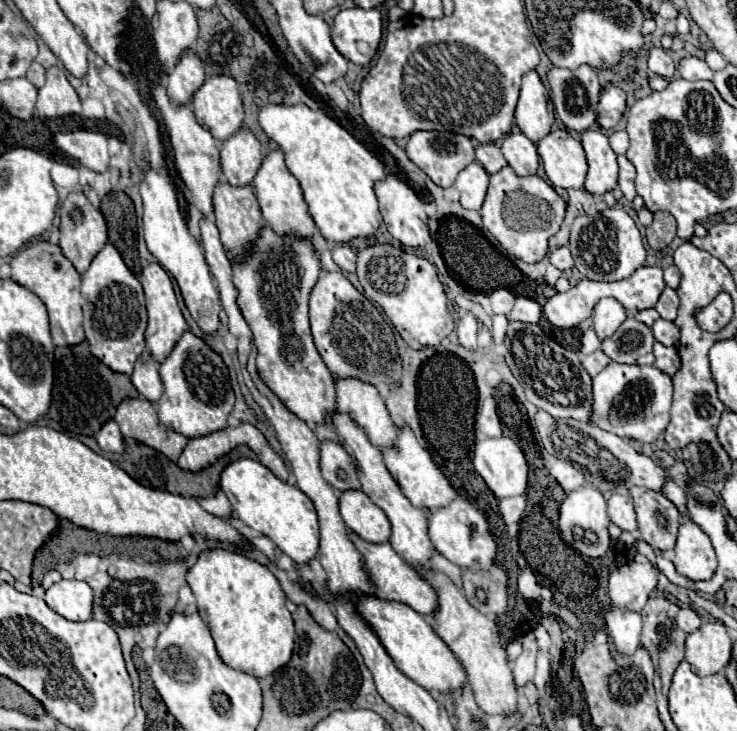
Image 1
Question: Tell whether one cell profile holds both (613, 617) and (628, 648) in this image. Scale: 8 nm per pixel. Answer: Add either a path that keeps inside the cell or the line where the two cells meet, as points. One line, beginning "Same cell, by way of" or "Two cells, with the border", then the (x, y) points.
Same cell, by way of (621, 633)

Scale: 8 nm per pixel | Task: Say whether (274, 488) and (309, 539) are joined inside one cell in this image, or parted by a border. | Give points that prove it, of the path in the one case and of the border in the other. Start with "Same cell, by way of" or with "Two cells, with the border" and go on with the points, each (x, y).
Same cell, by way of (283, 505)

